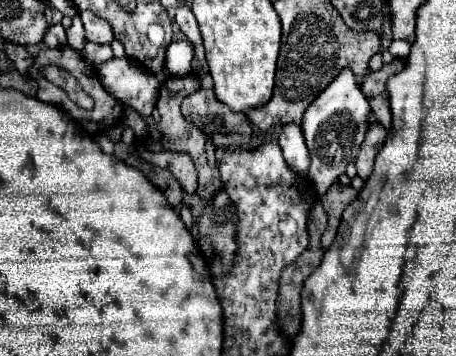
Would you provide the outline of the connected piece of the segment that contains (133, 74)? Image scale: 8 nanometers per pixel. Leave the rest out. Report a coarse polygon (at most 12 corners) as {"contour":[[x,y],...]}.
{"contour":[[131,58],[97,66],[105,90],[141,118],[151,116],[161,90]]}

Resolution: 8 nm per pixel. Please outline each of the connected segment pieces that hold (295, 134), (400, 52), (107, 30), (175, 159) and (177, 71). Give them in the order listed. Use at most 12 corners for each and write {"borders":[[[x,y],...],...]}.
{"borders":[[[297,124],[283,126],[277,142],[293,172],[307,178],[309,150]],[[393,40],[389,52],[397,60],[409,54],[409,42]],[[79,12],[87,42],[111,44],[113,30],[103,18]],[[161,152],[153,164],[169,168],[183,192],[193,194],[197,174],[187,154]],[[189,40],[171,42],[165,68],[173,76],[191,74],[193,46]]]}

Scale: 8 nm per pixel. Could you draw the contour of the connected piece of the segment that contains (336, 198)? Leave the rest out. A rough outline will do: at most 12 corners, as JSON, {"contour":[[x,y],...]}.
{"contour":[[333,182],[321,198],[329,216],[321,236],[327,248],[339,228],[347,204],[357,198],[357,190]]}

